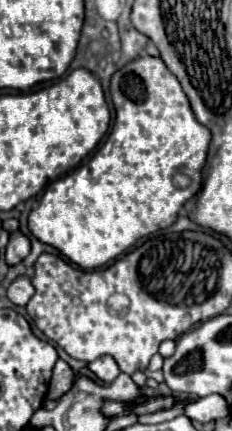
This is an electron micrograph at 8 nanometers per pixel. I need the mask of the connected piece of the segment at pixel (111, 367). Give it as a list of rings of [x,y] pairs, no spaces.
[[[104,355],[104,357],[100,357],[100,359],[92,361],[92,363],[88,363],[88,369],[90,369],[100,381],[106,381],[106,383],[112,383],[112,381],[118,377],[118,373],[120,373],[116,361],[112,361],[112,357],[108,357],[108,355]]]

